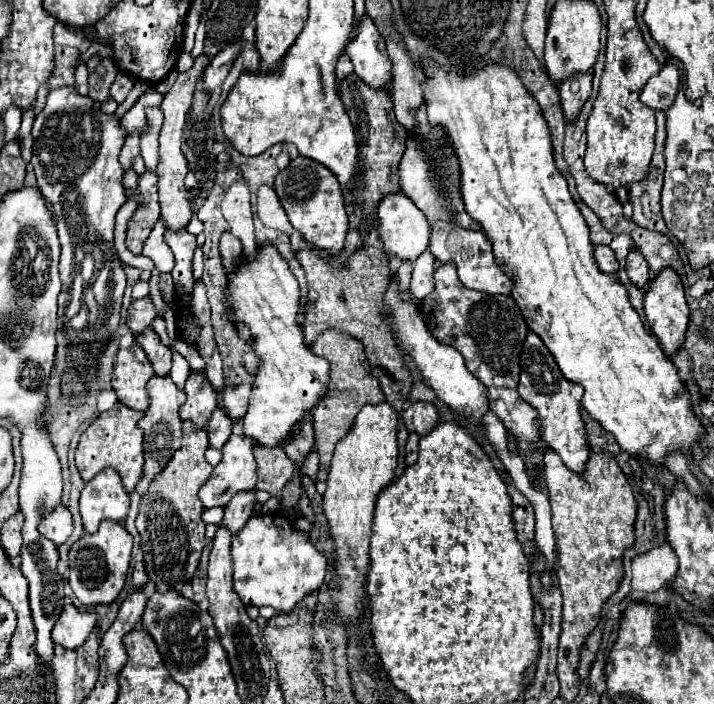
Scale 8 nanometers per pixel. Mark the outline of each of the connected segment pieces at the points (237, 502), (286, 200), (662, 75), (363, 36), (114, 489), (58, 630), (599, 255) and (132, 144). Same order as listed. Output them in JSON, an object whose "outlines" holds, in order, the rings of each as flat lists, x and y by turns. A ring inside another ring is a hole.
{"outlines":[[[246,491,246,495,236,495,224,509,224,517,222,517,222,527,226,527,230,531,230,535,236,535,242,525,246,525,246,521,252,515,252,507,256,501,256,491]],[[298,157,290,161,290,165,284,171,278,173,274,191,278,193,278,199,292,227,298,229,308,243,312,243,316,249,322,249,330,255,338,255,342,251,350,225,348,225,346,201,334,173,330,173,326,167,322,167,316,161]],[[664,65,660,69,660,73,656,73,654,77,648,79,648,83,644,85,644,91,640,93,640,101,652,109,666,111,674,103,678,83,680,83,678,67]],[[364,17,358,25,358,37,346,47,346,55,352,59,354,63,354,73,372,89,392,89,392,63,390,57,386,53,386,43,382,39,382,35,378,33,378,29,374,27,370,17]],[[114,469,100,471,86,483,80,495,80,515,88,533,98,531,102,519,122,521,128,513,130,499]],[[64,605,52,629,52,641,66,649,78,649,94,629,94,623,96,613,80,611,74,605]],[[596,247,596,263,604,273,618,273,618,261,610,247]],[[135,131,126,137,120,152,119,161,124,171,132,168,132,163,138,155,140,155,140,134]]]}

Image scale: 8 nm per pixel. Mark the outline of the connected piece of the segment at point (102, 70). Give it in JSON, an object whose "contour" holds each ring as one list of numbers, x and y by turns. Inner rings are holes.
{"contour":[[104,61,98,69,88,75,88,97,94,101,106,101,110,97,110,85,116,77,116,65,112,61]]}

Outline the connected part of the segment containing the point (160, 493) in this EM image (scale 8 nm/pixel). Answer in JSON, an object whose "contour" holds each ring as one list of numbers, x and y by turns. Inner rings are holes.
{"contour":[[184,423,182,433,182,449,174,453,160,479,154,479,154,483,150,483,148,493,140,501,140,513,136,517,136,529,142,537,144,567,148,579,160,593,166,593,170,589,180,593,182,585,192,581,204,549,204,507,198,499,198,489,208,481,212,473,212,465,204,459,208,433,194,431,190,423]]}

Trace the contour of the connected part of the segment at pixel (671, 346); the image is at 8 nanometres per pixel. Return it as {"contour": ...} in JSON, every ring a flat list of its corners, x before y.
{"contour":[[666,269,666,271,662,271,662,275,658,275,658,279,650,281,648,291,644,295,644,313,648,319,650,331,660,341,666,357,672,359,686,341,686,327,690,321,690,309,688,309,688,303,684,297,684,287,674,269]]}

